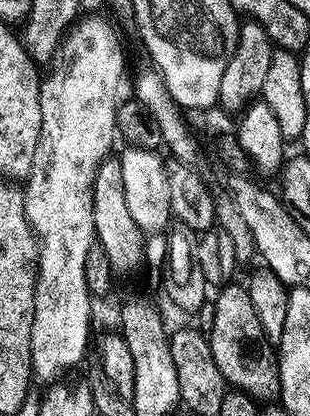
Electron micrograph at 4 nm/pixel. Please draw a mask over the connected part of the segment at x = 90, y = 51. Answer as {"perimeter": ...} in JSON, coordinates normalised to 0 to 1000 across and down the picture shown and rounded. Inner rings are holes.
{"perimeter":[[[290,41],[281,50],[255,48],[235,75],[223,82],[219,96],[197,111],[194,139],[200,149],[187,156],[187,168],[161,188],[132,197],[129,219],[129,276],[135,279],[135,303],[129,305],[129,344],[116,344],[116,382],[103,382],[103,411],[77,445],[84,469],[84,514],[90,536],[110,548],[110,565],[129,582],[129,620],[123,649],[123,690],[116,695],[116,719],[110,721],[110,776],[103,781],[103,825],[97,827],[97,892],[113,918],[155,916],[174,921],[223,892],[235,877],[252,877],[265,868],[265,856],[277,849],[277,827],[290,820],[297,793],[290,786],[290,728],[281,673],[274,671],[274,632],[284,625],[284,608],[310,589],[303,567],[303,538],[297,536],[297,507],[303,505],[303,430],[316,418],[323,392],[339,387],[358,370],[374,339],[374,303],[381,298],[381,255],[397,243],[416,243],[426,233],[426,195],[406,188],[406,147],[394,132],[394,113],[381,103],[368,75],[335,50],[310,50]]]}

